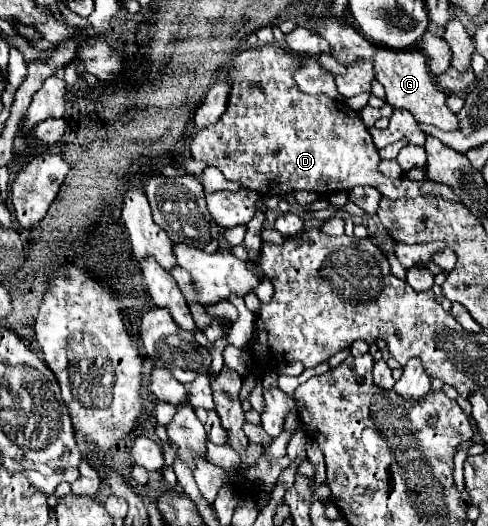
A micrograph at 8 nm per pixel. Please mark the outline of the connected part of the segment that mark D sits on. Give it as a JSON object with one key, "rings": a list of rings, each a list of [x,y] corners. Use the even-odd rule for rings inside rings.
{"rings":[[[256,45],[242,51],[238,57],[254,57],[254,59],[240,59],[230,69],[232,89],[228,97],[228,109],[218,119],[218,123],[208,125],[206,129],[198,131],[192,139],[192,155],[198,161],[218,167],[226,179],[236,181],[244,187],[260,191],[264,197],[270,195],[290,195],[294,191],[312,191],[330,195],[334,191],[348,191],[356,185],[370,185],[376,187],[386,197],[416,197],[424,193],[440,195],[450,201],[460,201],[450,187],[434,183],[434,181],[412,181],[406,177],[400,179],[386,179],[378,171],[378,149],[372,143],[372,135],[368,127],[362,123],[360,115],[350,109],[342,101],[334,101],[328,97],[312,97],[302,93],[294,83],[294,71],[300,65],[298,57],[292,51],[286,51],[276,45]]]}

